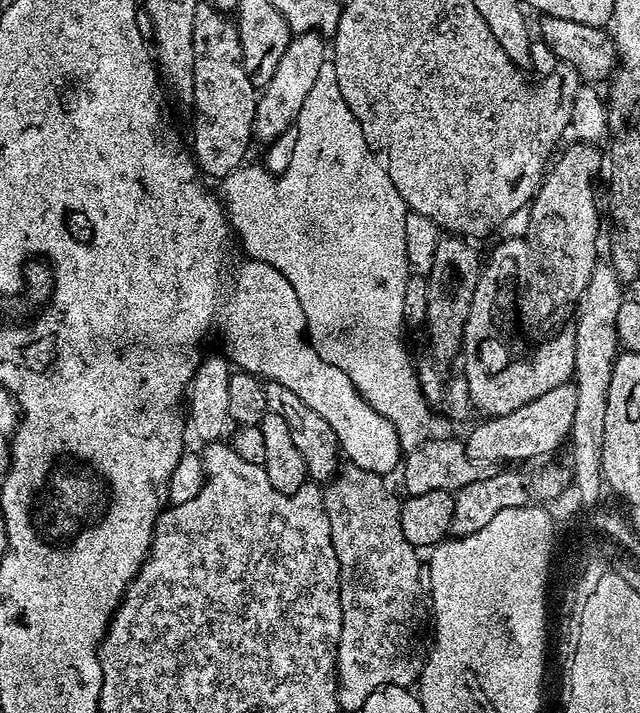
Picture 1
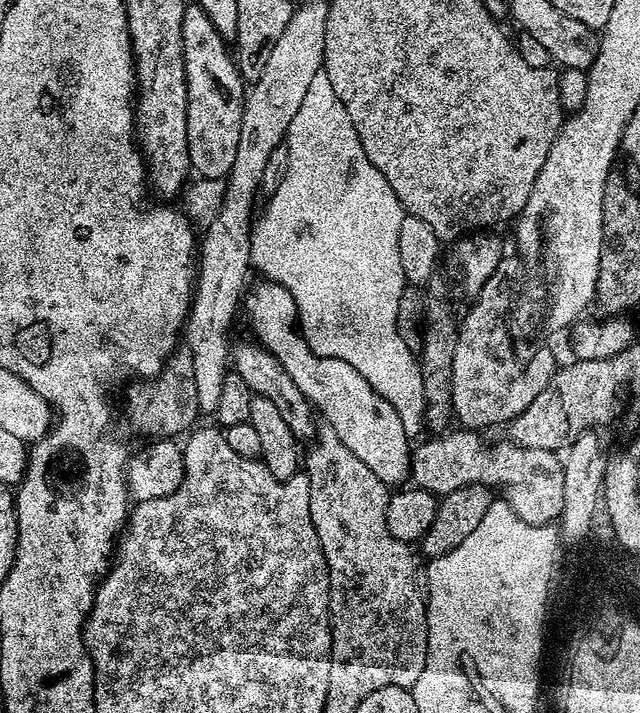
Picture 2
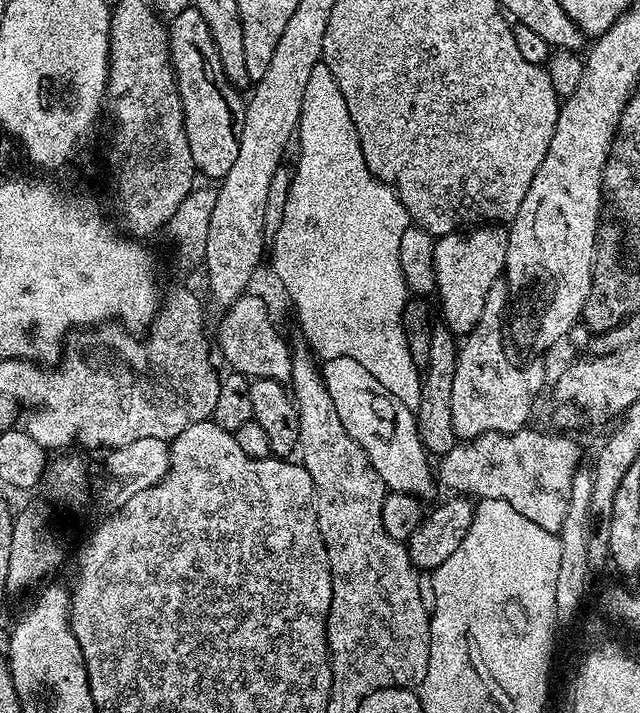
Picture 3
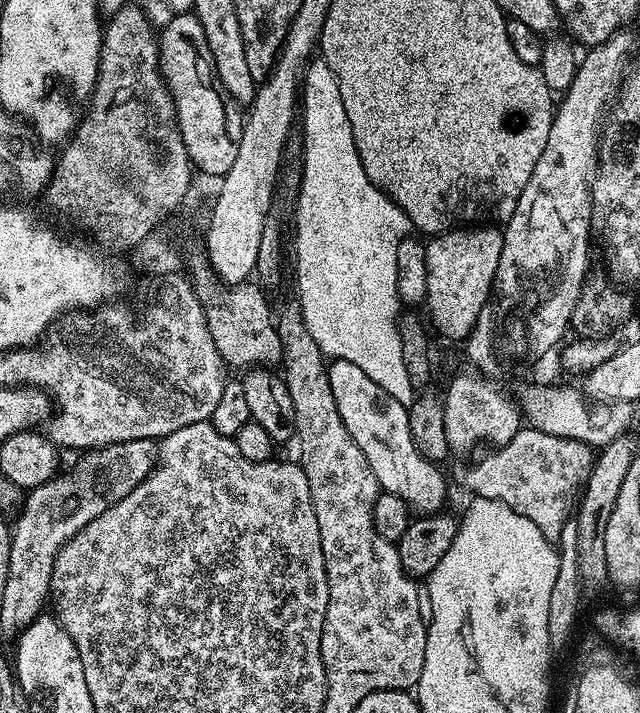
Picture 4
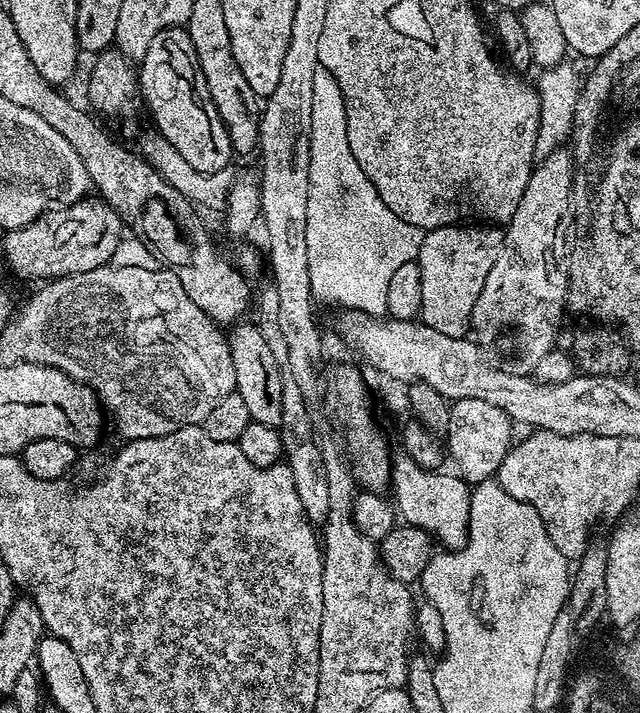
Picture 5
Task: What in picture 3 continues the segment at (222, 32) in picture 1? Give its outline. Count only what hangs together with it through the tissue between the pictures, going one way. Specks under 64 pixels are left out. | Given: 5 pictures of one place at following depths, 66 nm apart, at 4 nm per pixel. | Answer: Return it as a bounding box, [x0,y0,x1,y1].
[167,6,239,182]

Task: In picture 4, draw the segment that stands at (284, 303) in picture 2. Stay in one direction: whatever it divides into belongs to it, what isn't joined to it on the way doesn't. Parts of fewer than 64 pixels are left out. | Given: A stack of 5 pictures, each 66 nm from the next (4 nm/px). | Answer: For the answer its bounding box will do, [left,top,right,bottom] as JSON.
[328,360,448,513]

